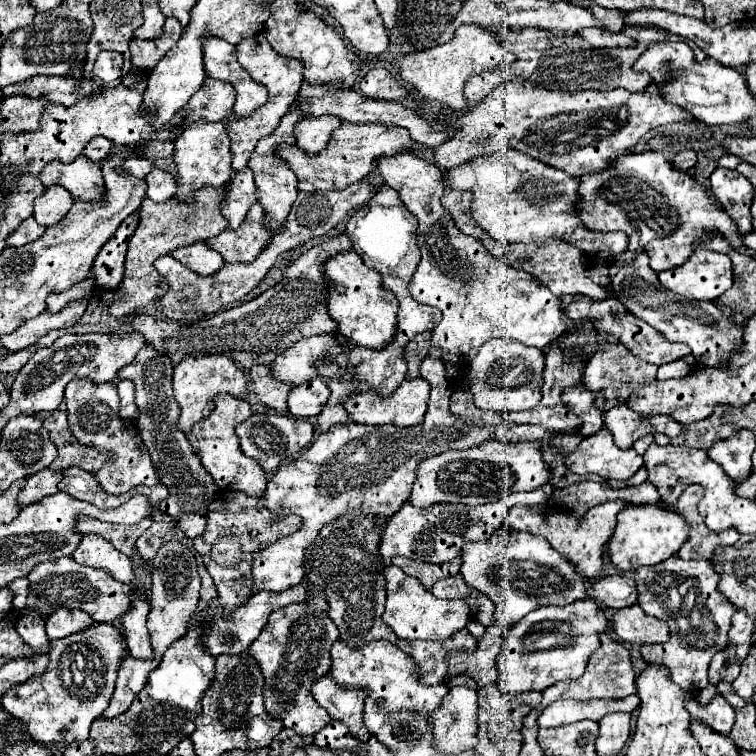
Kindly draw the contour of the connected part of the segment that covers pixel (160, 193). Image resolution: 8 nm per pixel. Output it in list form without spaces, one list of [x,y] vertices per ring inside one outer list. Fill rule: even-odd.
[[[153,170],[145,176],[147,184],[149,184],[149,190],[147,190],[147,196],[153,200],[153,202],[165,202],[169,198],[173,198],[177,194],[177,182],[171,174],[167,174],[165,170]]]

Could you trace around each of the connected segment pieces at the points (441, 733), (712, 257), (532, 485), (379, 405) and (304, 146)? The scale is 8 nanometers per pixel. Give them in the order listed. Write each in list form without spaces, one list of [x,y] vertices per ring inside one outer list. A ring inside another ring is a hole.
[[[453,686],[447,702],[433,714],[435,746],[443,754],[475,748],[477,744],[477,692],[467,686]]]
[[[695,250],[687,258],[687,262],[683,262],[681,266],[659,272],[659,282],[663,284],[663,288],[667,288],[679,296],[699,300],[699,302],[713,302],[733,284],[731,260],[727,254],[719,254],[719,252],[711,252],[711,250]]]
[[[491,440],[469,450],[443,452],[435,458],[427,458],[417,468],[417,478],[413,482],[409,502],[417,508],[425,508],[435,502],[479,506],[497,502],[511,492],[537,490],[551,478],[551,468],[543,458],[543,450],[545,446],[539,440],[517,444],[501,444],[497,440]]]
[[[413,378],[413,380],[403,380],[401,386],[387,398],[375,398],[375,394],[359,394],[359,398],[347,398],[345,406],[347,410],[351,410],[351,416],[359,424],[377,424],[377,426],[393,424],[405,428],[405,426],[423,424],[427,400],[429,400],[429,382],[423,378]]]
[[[335,116],[303,118],[295,128],[297,146],[309,156],[319,154],[327,148],[329,140],[331,140],[331,132],[341,124],[343,124],[343,120],[339,120]]]

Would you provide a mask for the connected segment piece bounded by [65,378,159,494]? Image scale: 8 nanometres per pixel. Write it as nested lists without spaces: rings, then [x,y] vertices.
[[[75,378],[65,388],[65,404],[67,404],[67,416],[69,416],[69,430],[73,436],[87,446],[95,446],[99,450],[113,450],[117,454],[117,460],[113,460],[109,466],[101,468],[95,474],[95,480],[103,486],[109,494],[121,494],[129,492],[131,488],[139,484],[155,484],[159,482],[149,452],[143,444],[137,427],[123,428],[123,420],[119,418],[119,396],[113,384],[93,384],[83,378]]]

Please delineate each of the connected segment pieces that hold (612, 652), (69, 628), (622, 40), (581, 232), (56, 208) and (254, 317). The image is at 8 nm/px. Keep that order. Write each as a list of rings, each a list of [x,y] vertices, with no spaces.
[[[603,634],[601,646],[597,652],[591,654],[589,664],[583,672],[581,678],[575,682],[557,682],[555,686],[549,686],[543,692],[543,702],[541,706],[549,706],[557,700],[593,700],[593,698],[625,698],[637,694],[635,690],[635,672],[631,664],[631,654],[625,646],[619,646],[609,634]]]
[[[59,608],[55,614],[49,614],[45,618],[45,630],[51,640],[65,638],[91,624],[93,620],[83,610],[69,610],[69,608]]]
[[[585,28],[585,30],[579,30],[577,36],[587,42],[589,46],[595,46],[597,50],[609,50],[609,48],[617,48],[617,46],[635,46],[635,40],[633,38],[627,38],[623,32],[619,34],[607,34],[605,30],[601,28]]]
[[[519,150],[479,156],[461,168],[449,170],[445,176],[451,188],[473,192],[473,218],[501,242],[545,242],[545,238],[555,236],[581,248],[583,254],[595,254],[595,258],[623,254],[629,246],[629,238],[623,232],[595,232],[583,226],[575,212],[579,200],[577,178]]]
[[[49,186],[41,198],[35,200],[33,216],[43,226],[53,226],[55,222],[63,220],[63,216],[73,206],[71,194],[63,186]]]
[[[345,232],[313,246],[297,260],[293,260],[283,278],[257,296],[251,302],[235,306],[231,310],[219,312],[213,318],[193,324],[181,324],[175,320],[157,320],[149,314],[137,314],[131,322],[137,332],[147,338],[155,350],[161,350],[171,358],[173,364],[179,364],[183,358],[193,356],[209,356],[209,354],[223,354],[231,358],[239,368],[251,368],[255,364],[271,364],[283,350],[299,342],[307,336],[317,334],[333,334],[337,332],[337,322],[329,316],[327,310],[327,276],[323,274],[323,266],[335,254],[351,250],[351,240]]]

